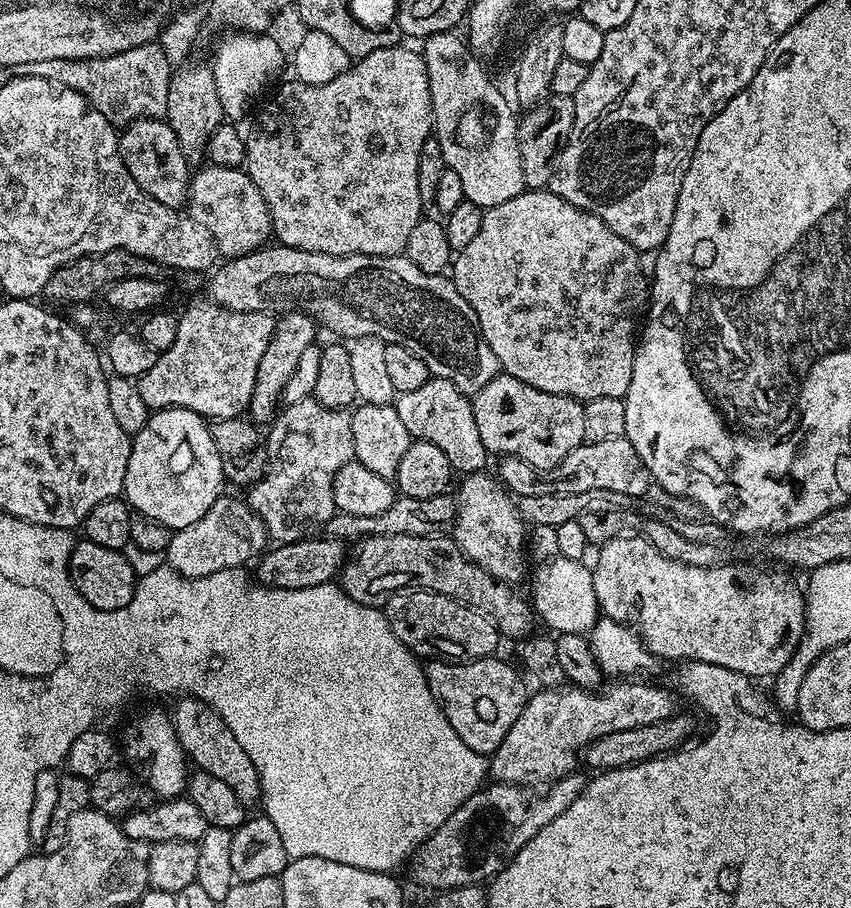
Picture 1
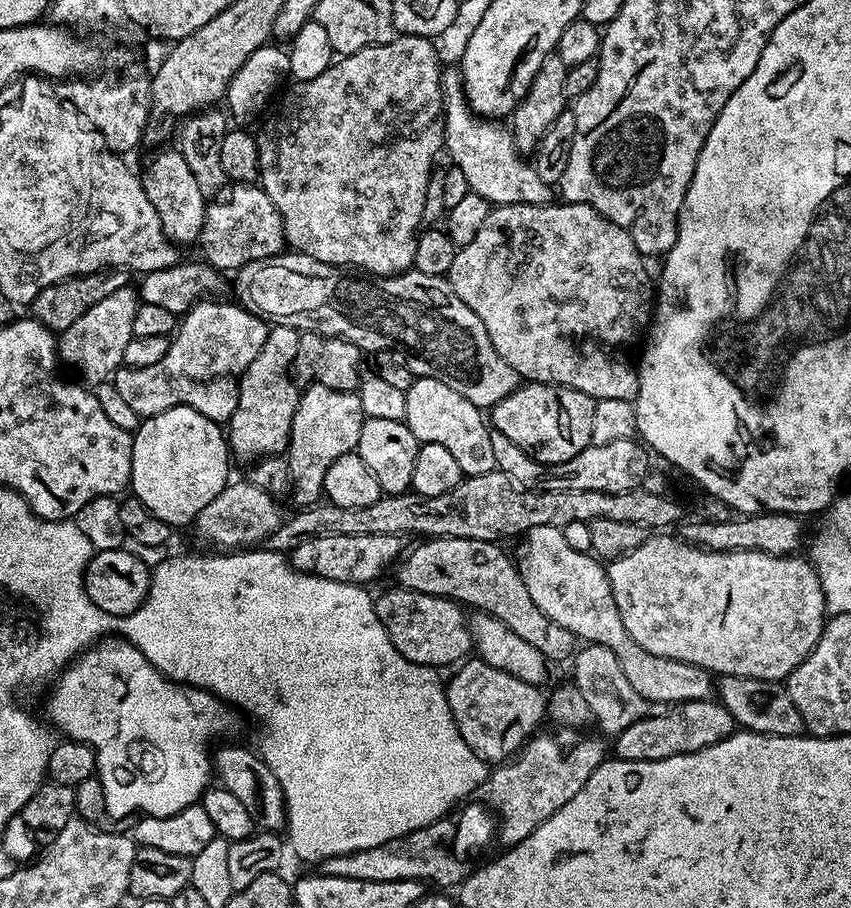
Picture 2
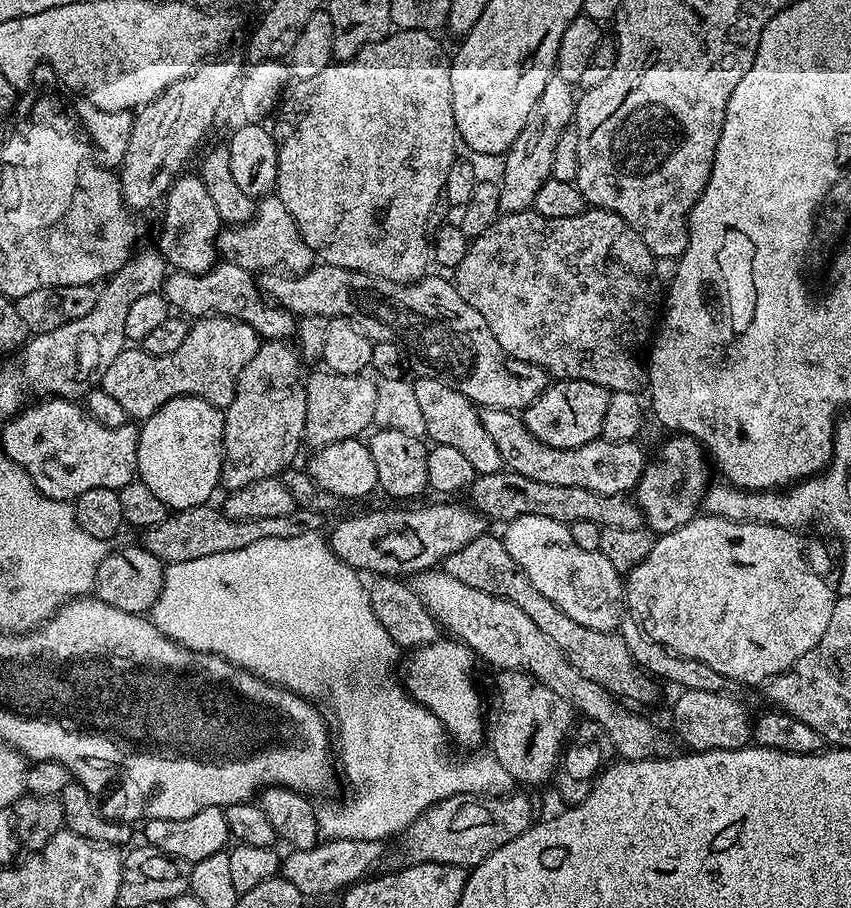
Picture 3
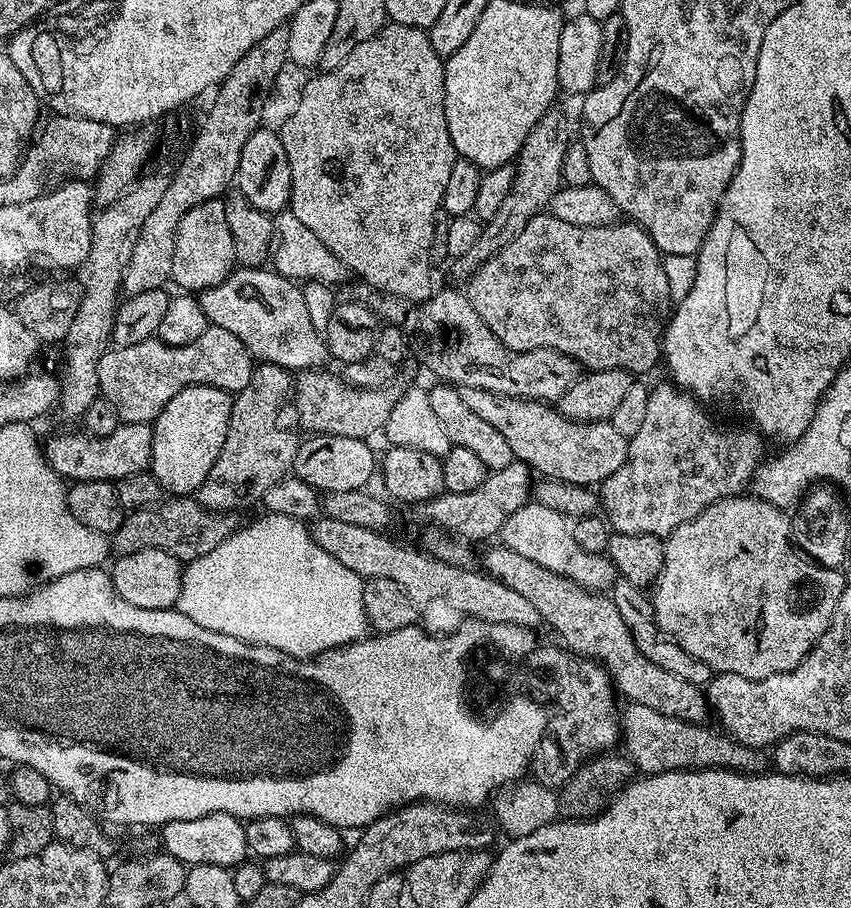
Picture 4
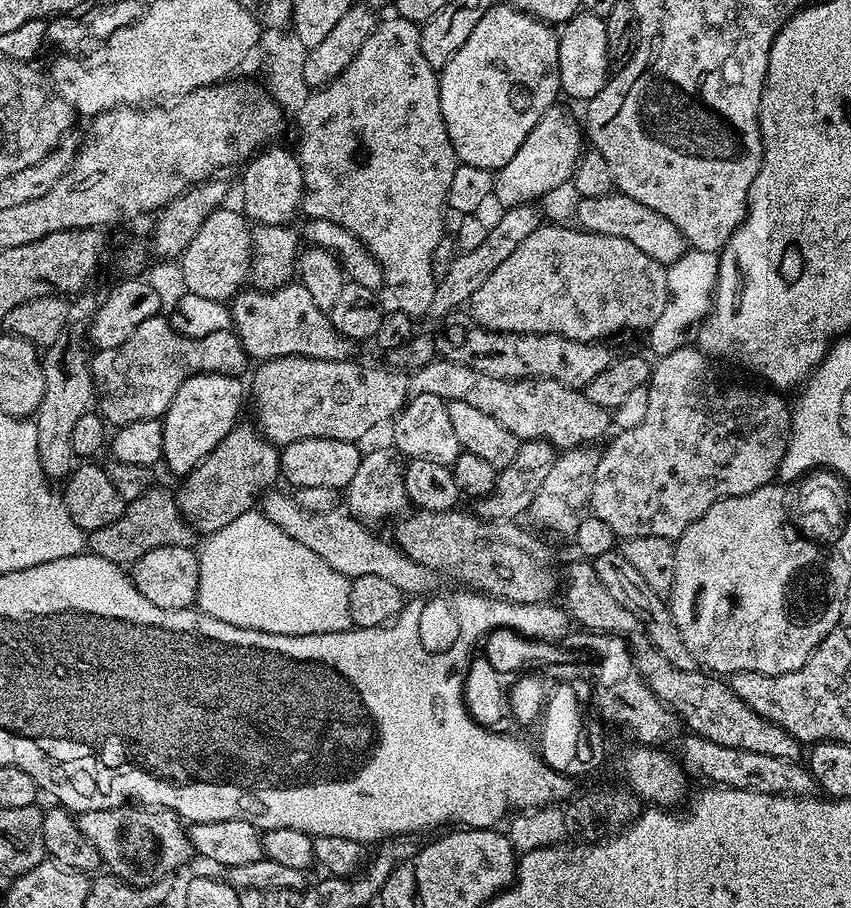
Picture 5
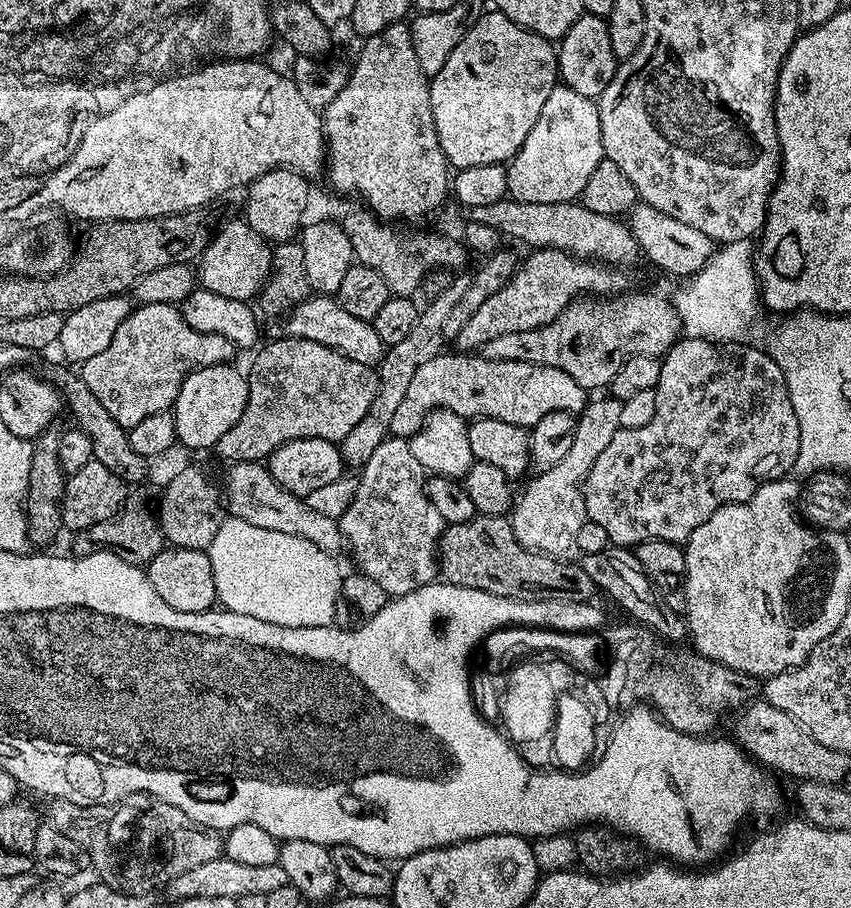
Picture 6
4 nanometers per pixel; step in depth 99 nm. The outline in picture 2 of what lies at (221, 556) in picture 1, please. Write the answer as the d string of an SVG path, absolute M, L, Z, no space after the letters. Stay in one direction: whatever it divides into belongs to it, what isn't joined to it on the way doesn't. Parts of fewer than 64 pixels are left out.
M230 482L222 490L222 494L218 494L218 498L214 498L214 502L210 502L210 506L202 510L202 514L198 514L194 529L202 539L217 544L220 547L217 549L220 550L240 550L245 546L256 546L282 523L280 508L276 504L279 504L277 497L258 486L247 482Z

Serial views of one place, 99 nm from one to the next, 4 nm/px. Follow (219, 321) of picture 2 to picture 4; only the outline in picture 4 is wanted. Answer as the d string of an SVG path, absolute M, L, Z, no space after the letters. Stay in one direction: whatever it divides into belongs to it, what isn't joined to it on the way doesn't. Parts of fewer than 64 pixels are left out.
M211 326L186 346L170 346L153 338L126 344L115 350L117 352L105 351L101 355L98 382L100 396L110 402L114 410L118 410L125 424L147 424L155 420L174 394L192 384L214 386L233 394L241 392L254 367L254 358L246 346L230 334L230 330Z

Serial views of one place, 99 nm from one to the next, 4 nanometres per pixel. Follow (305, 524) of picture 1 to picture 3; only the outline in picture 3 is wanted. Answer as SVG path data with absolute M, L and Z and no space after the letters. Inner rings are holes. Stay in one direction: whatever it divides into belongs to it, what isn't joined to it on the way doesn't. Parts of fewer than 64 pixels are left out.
M327 370L319 371L312 377L307 377L306 380L308 393L306 394L304 440L307 447L309 444L309 449L315 450L330 442L363 437L369 431L369 417L374 410L374 402L378 398L377 381L368 374L350 376ZM352 412L356 416L352 416Z

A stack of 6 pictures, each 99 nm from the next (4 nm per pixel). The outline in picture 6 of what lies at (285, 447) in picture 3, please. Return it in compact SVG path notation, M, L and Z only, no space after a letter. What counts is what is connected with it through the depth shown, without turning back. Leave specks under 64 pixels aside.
M184 468L158 496L160 529L165 541L174 548L207 550L226 518L226 505L221 489L200 468Z

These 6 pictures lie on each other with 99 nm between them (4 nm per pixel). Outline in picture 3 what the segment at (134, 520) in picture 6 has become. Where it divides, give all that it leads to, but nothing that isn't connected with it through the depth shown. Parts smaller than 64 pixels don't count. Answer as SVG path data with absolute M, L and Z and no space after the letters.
M205 506L191 508L181 512L172 512L158 526L147 529L143 533L142 546L150 554L154 554L165 565L177 564L178 562L194 562L194 558L210 558L210 554L226 554L230 550L242 550L246 546L254 546L254 542L262 542L268 538L294 538L307 532L316 532L319 529L321 513L305 512L297 510L290 514L282 514L282 518L258 518L257 520L235 520L226 515L219 507Z

